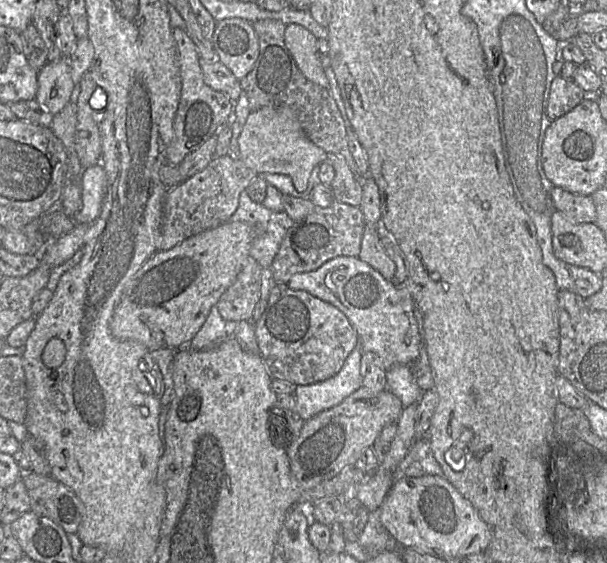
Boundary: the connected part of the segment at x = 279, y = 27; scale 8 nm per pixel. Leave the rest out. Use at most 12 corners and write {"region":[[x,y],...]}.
{"region":[[286,24],[252,25],[259,55],[240,80],[251,112],[291,108],[307,138],[361,180],[328,89],[299,70]]}

